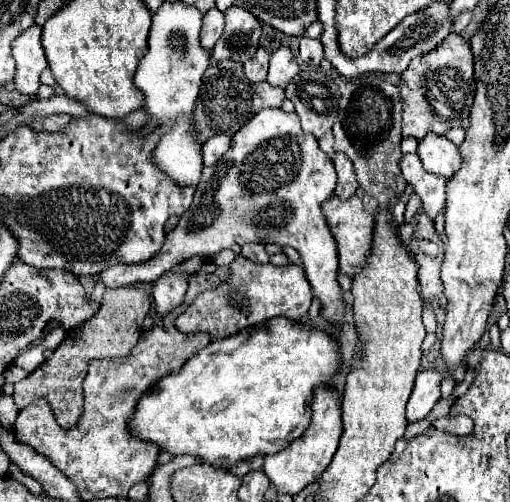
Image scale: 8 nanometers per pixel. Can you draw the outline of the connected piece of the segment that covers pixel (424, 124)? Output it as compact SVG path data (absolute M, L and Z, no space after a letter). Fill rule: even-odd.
M449 33L431 53L415 57L401 73L399 93L403 101L403 135L423 139L429 131L443 135L451 127L461 127L461 113L471 109L469 105L475 95L473 53L469 43L457 33Z

